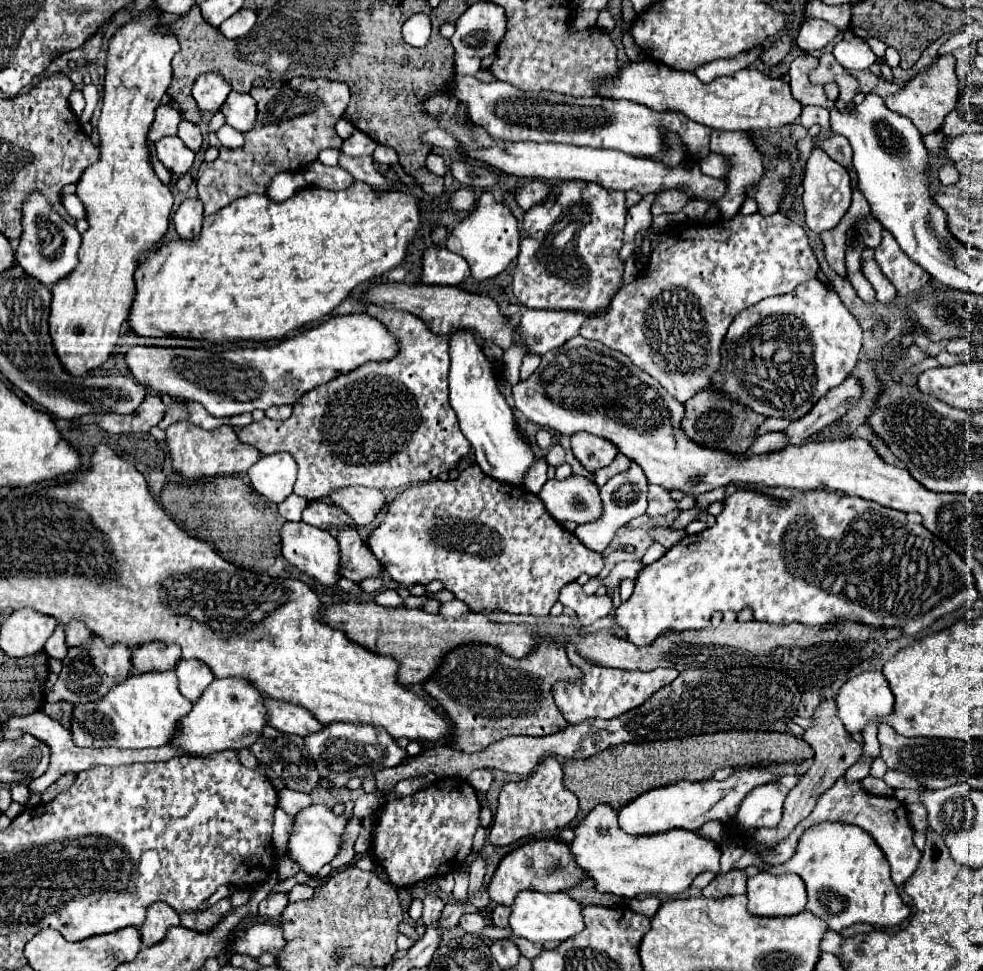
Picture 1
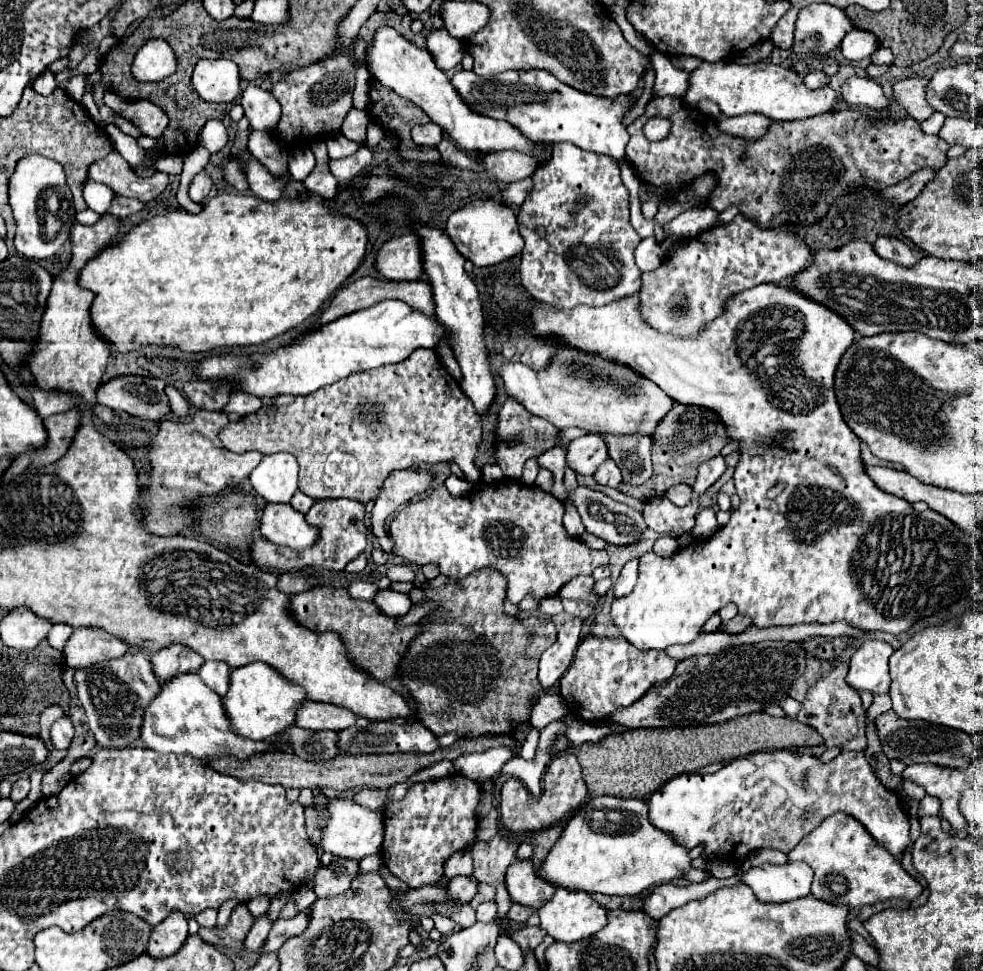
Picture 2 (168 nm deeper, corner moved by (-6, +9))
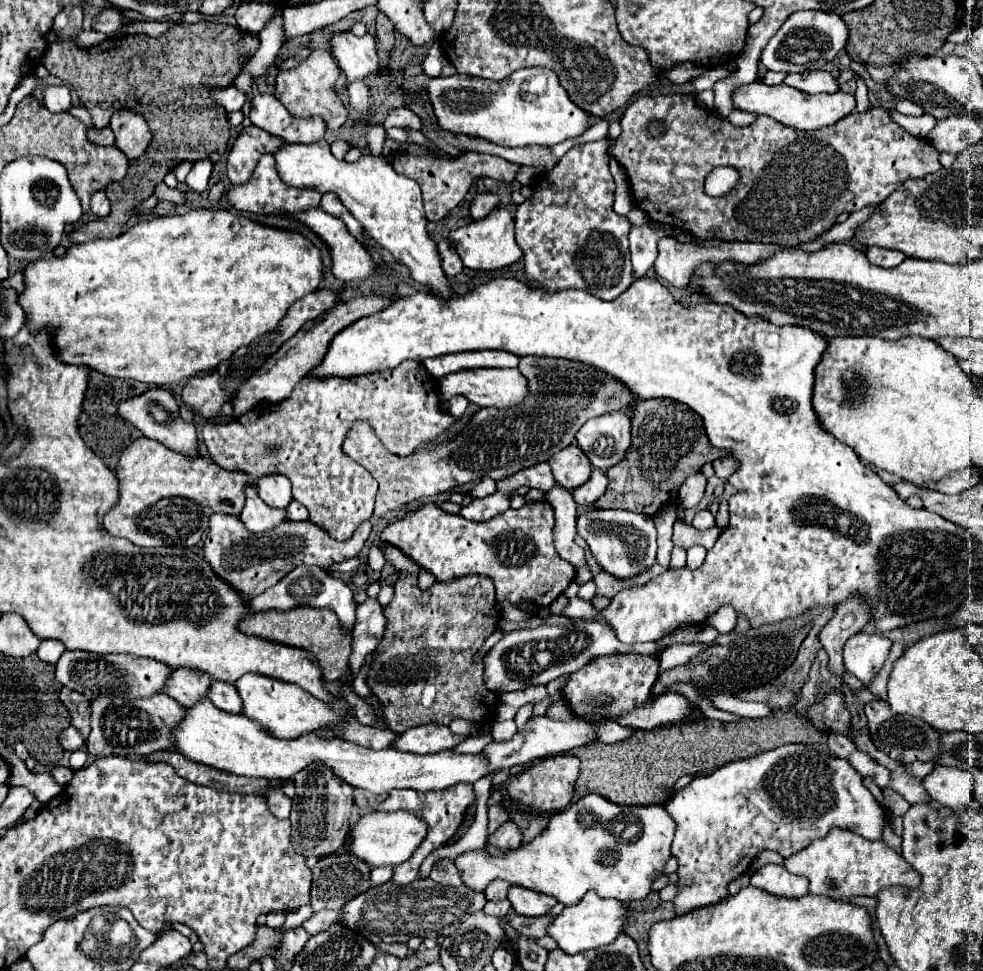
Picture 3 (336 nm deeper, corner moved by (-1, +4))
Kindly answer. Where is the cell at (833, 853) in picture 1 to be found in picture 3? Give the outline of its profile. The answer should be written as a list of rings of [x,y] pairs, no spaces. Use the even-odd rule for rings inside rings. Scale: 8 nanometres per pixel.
[[[832,829],[828,837],[818,839],[810,843],[800,853],[788,857],[784,861],[784,867],[794,873],[802,875],[810,881],[812,895],[824,895],[830,899],[848,899],[856,895],[876,897],[876,893],[884,887],[892,885],[908,885],[918,887],[920,875],[904,861],[900,853],[896,853],[892,847],[888,847],[884,841],[870,843],[868,839],[862,839],[846,829]]]

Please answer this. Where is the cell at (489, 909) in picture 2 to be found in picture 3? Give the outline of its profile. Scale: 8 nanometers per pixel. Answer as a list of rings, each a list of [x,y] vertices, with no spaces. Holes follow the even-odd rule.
[[[504,899],[504,901],[488,901],[486,907],[484,907],[484,911],[486,911],[488,915],[504,917],[504,915],[510,913],[510,907],[512,907],[512,903],[510,903],[508,899]]]

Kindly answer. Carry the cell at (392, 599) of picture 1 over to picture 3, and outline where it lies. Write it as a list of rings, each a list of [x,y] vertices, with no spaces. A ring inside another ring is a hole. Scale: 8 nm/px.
[[[300,565],[294,571],[290,571],[284,579],[280,579],[274,587],[270,587],[268,591],[264,591],[262,595],[258,595],[256,599],[252,599],[252,611],[266,611],[266,609],[278,609],[278,611],[290,611],[296,607],[328,607],[332,611],[336,611],[338,619],[340,619],[340,627],[344,633],[350,633],[354,627],[354,613],[356,613],[356,603],[352,601],[352,589],[336,577],[330,577],[326,571],[322,571],[320,567],[306,567]]]

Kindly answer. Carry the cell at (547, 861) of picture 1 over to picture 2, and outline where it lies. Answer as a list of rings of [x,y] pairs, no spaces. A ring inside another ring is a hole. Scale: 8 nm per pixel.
[[[515,860],[507,868],[505,884],[511,896],[511,902],[517,902],[529,908],[541,906],[555,892],[555,886],[551,886],[551,882],[539,878],[537,870],[533,868],[533,860]]]

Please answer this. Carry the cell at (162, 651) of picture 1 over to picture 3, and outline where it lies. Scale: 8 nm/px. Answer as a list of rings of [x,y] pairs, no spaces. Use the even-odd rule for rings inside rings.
[[[176,669],[166,681],[164,693],[176,699],[180,705],[190,707],[190,703],[196,703],[198,699],[204,699],[208,695],[210,683],[212,683],[212,677],[202,671]]]

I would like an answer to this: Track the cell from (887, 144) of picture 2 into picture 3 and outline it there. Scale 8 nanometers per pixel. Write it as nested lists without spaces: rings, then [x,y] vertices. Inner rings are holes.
[[[674,93],[674,95],[644,95],[644,97],[638,97],[634,103],[630,103],[624,111],[624,115],[620,117],[620,125],[622,125],[622,135],[616,139],[614,147],[612,147],[612,157],[616,157],[616,161],[624,167],[626,175],[628,175],[628,181],[630,181],[630,189],[632,189],[632,195],[634,195],[634,201],[636,205],[648,213],[650,221],[654,223],[662,223],[662,225],[670,225],[670,227],[678,227],[678,229],[684,229],[684,231],[690,231],[696,239],[700,241],[712,241],[712,239],[720,239],[720,241],[754,241],[754,243],[776,243],[776,245],[798,245],[798,243],[804,243],[804,241],[810,241],[810,239],[818,239],[822,237],[834,223],[836,223],[836,217],[844,211],[852,213],[852,211],[860,211],[862,207],[866,205],[878,205],[882,203],[890,193],[894,193],[906,179],[916,179],[916,177],[924,177],[928,173],[934,173],[938,171],[942,165],[938,161],[938,151],[934,151],[934,147],[930,147],[930,141],[928,139],[918,139],[914,135],[910,135],[908,131],[904,131],[900,125],[896,125],[888,111],[886,109],[872,109],[868,113],[850,113],[848,117],[840,119],[836,125],[830,125],[830,127],[822,127],[822,129],[816,129],[816,131],[798,131],[798,129],[790,129],[782,123],[776,123],[774,119],[770,117],[764,117],[764,115],[758,115],[756,121],[750,125],[750,127],[734,127],[726,117],[720,117],[716,111],[710,111],[710,109],[704,109],[696,103],[696,97],[690,93],[690,95],[684,95],[684,93]],[[654,121],[660,121],[664,125],[664,133],[660,137],[652,137],[648,133],[648,125],[654,123]],[[714,167],[734,167],[738,173],[740,173],[740,179],[736,183],[736,187],[722,195],[722,197],[708,197],[704,193],[704,179],[706,175],[714,169]]]

